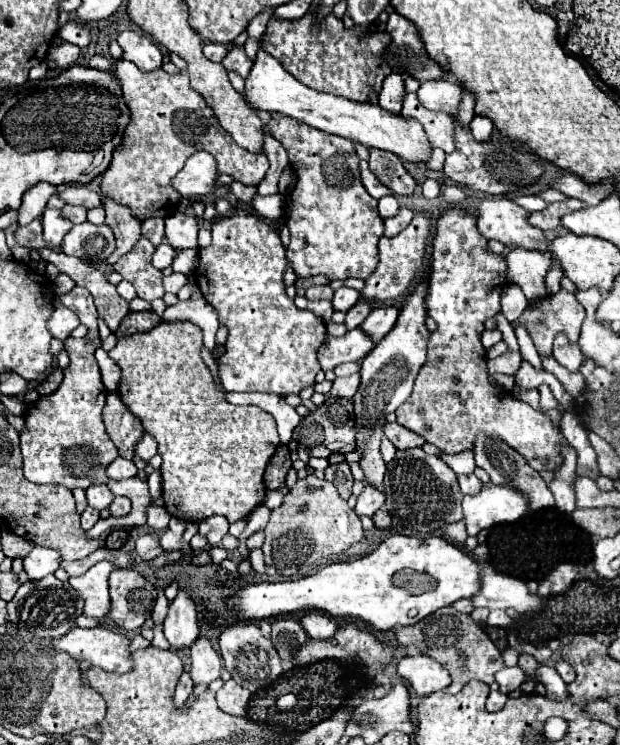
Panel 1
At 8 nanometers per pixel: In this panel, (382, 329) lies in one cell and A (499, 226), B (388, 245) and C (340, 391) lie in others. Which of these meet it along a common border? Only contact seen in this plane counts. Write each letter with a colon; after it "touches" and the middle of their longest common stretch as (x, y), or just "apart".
A: apart
B: touches (385, 302)
C: apart

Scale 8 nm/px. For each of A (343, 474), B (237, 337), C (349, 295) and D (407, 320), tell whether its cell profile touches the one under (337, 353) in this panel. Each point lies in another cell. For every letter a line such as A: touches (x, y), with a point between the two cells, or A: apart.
A: apart
B: touches (316, 352)
C: apart
D: touches (367, 353)

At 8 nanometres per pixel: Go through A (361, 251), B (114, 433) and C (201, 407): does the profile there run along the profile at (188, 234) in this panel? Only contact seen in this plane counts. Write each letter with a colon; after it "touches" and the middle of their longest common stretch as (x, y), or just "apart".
A: apart
B: apart
C: apart

